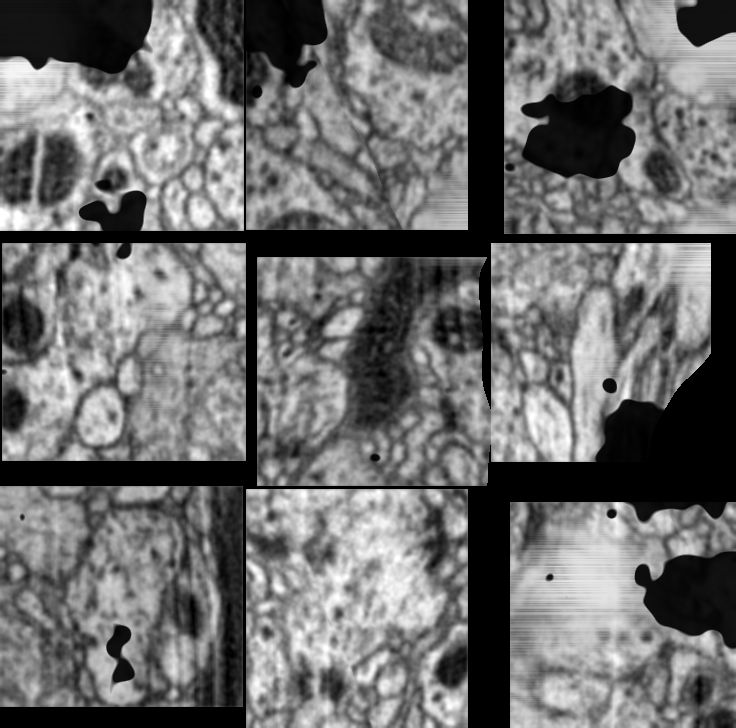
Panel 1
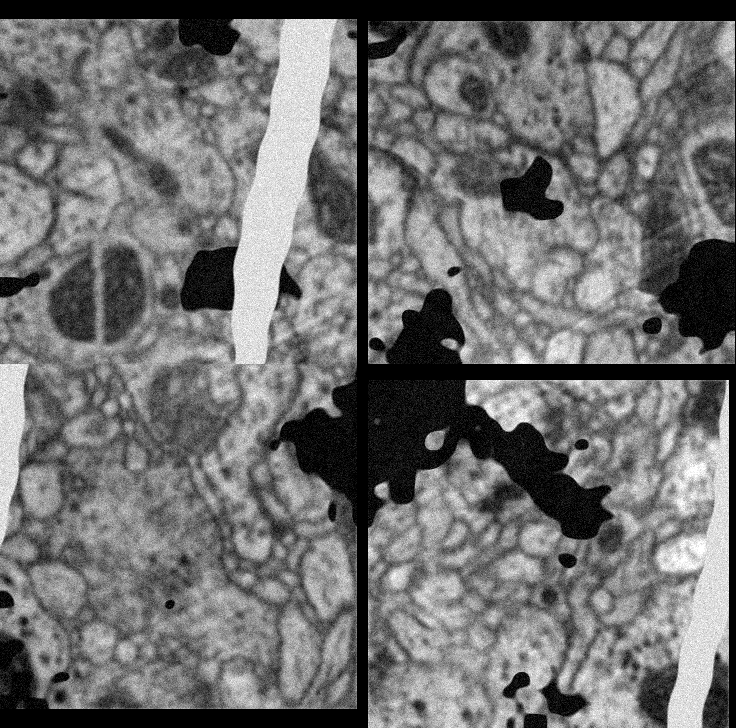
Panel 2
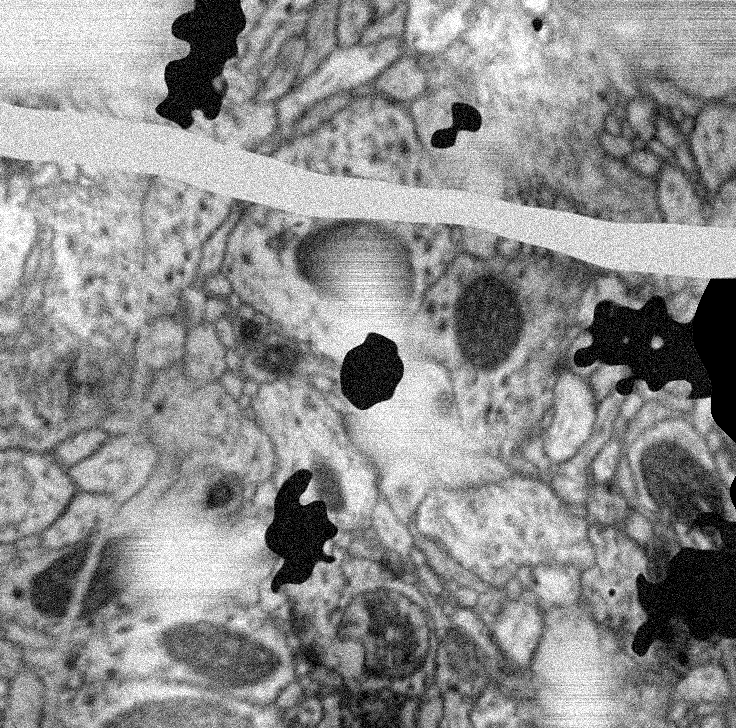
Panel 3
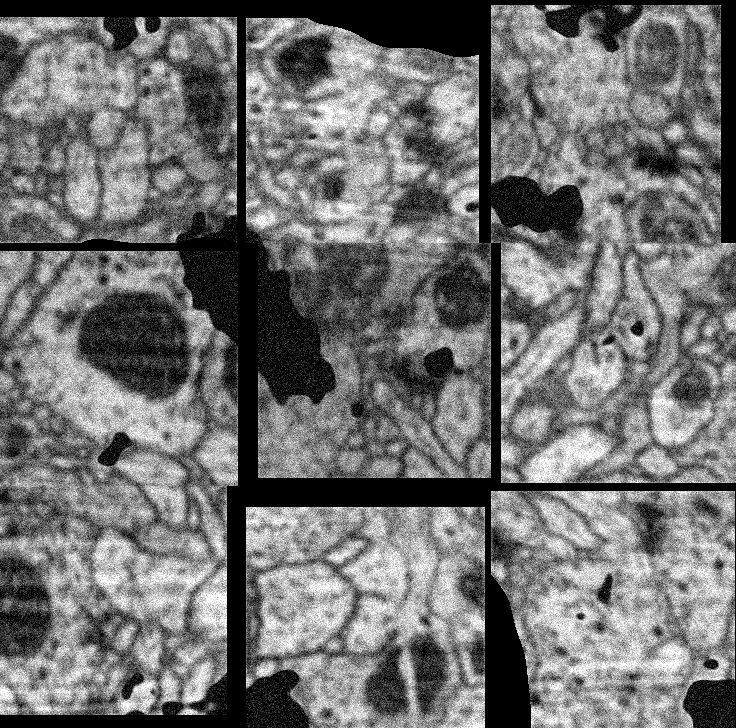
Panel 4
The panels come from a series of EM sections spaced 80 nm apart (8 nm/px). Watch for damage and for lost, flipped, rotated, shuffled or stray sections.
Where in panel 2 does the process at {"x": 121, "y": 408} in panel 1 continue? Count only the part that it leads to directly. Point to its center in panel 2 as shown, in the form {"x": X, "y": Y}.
{"x": 690, "y": 554}

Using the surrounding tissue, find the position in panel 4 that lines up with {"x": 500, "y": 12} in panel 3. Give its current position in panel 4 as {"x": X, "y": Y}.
{"x": 731, "y": 395}

